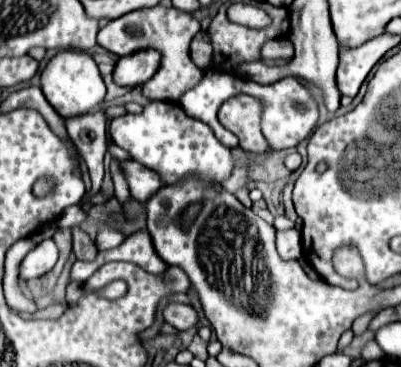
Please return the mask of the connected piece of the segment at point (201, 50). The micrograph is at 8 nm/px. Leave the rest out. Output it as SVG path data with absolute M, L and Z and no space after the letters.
M199 31L193 37L191 59L199 69L207 69L211 65L211 45L209 45L209 37L207 37L205 31Z

